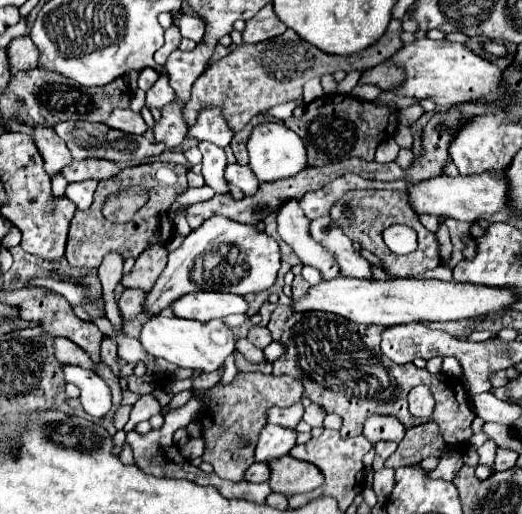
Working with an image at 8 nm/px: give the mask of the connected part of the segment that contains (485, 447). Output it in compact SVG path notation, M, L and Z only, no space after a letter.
M489 439L487 443L483 443L483 445L477 449L477 453L479 453L479 465L489 467L491 473L495 471L495 467L493 467L493 463L495 463L495 449L497 449L497 445L495 445L493 439Z

